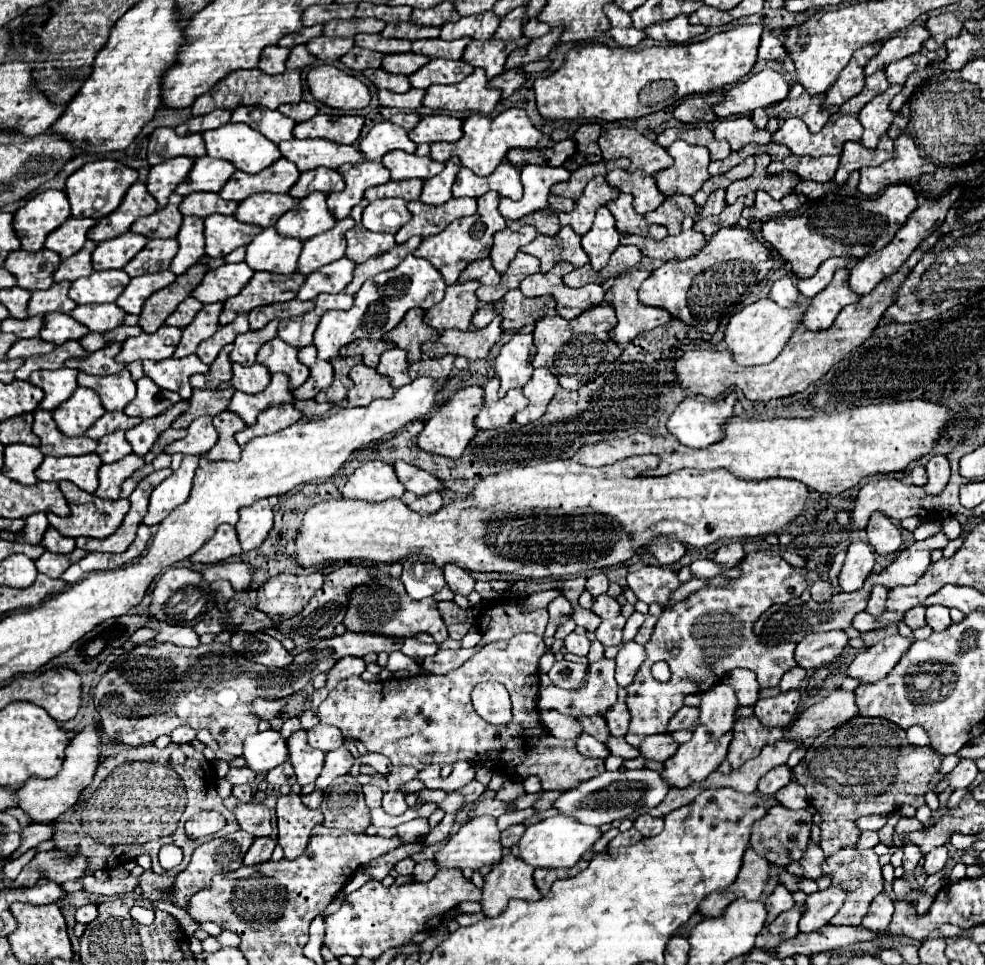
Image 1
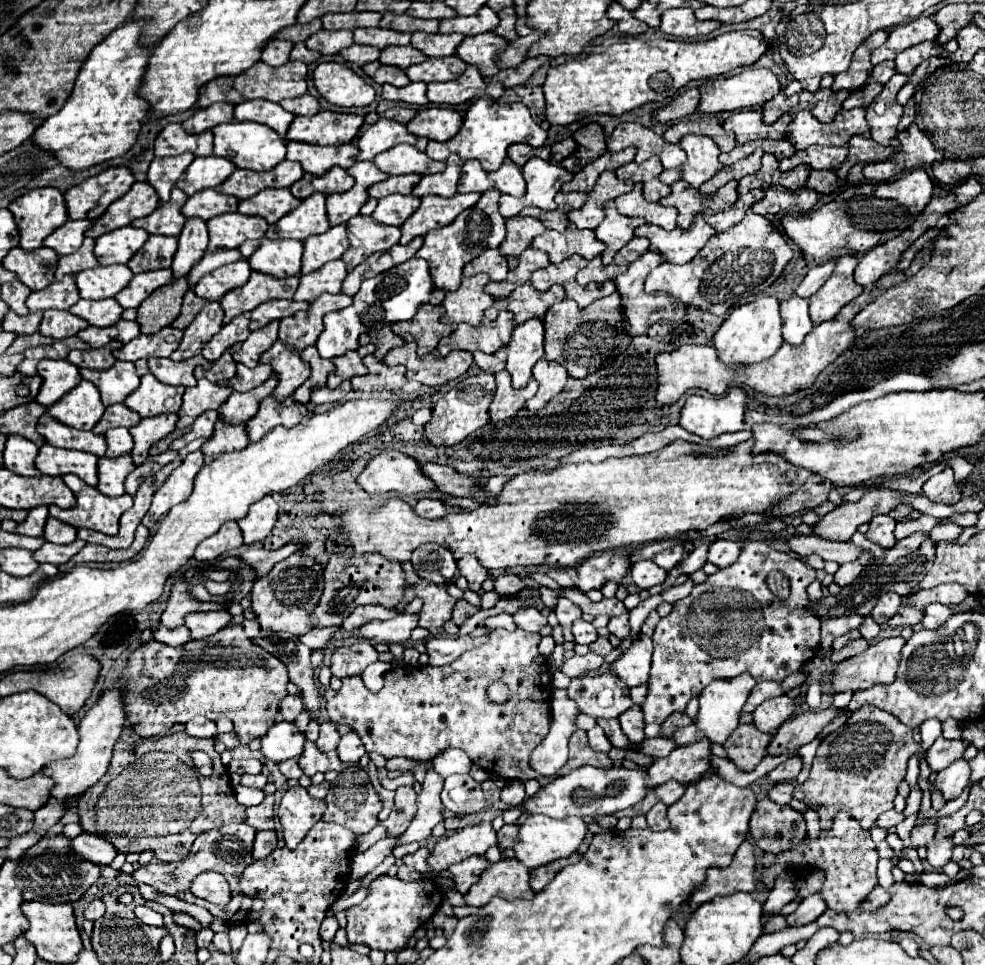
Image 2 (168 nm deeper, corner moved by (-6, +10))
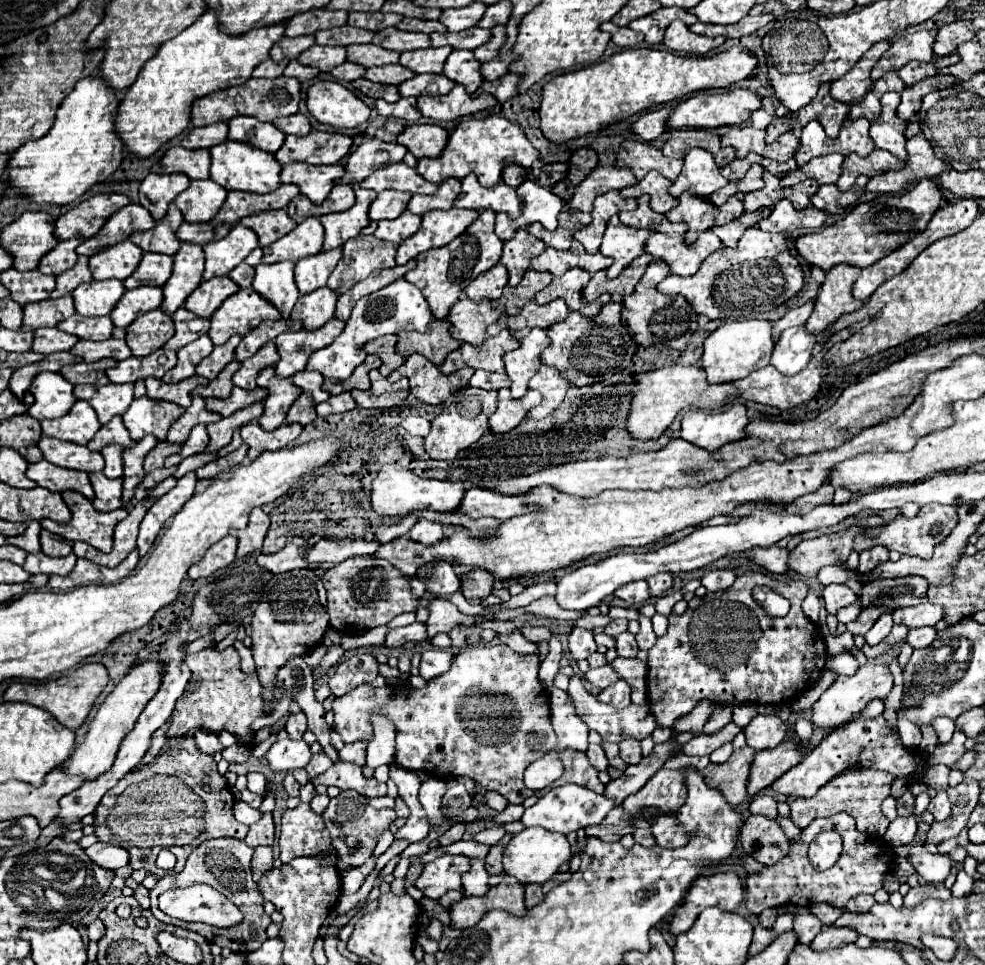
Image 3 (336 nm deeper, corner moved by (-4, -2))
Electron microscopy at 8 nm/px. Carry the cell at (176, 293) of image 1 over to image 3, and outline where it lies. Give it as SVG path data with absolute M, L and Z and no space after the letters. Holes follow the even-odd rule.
M154 309L150 313L140 315L126 329L126 343L132 349L134 357L144 357L160 349L174 333L174 323L170 315L162 309Z

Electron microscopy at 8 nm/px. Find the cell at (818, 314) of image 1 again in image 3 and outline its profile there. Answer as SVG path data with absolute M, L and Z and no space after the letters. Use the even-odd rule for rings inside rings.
M836 265L826 273L826 281L814 301L814 311L806 321L806 329L812 335L822 333L840 315L858 311L864 303L852 297L852 285L858 279L860 269L852 265Z

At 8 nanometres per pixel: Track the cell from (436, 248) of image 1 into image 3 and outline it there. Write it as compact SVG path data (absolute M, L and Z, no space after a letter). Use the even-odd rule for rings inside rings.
M494 211L480 213L480 217L452 243L448 243L446 247L424 251L416 257L418 265L404 279L422 291L432 311L432 317L444 319L450 307L462 297L462 291L466 289L466 285L474 281L480 273L492 269L500 261L502 241L494 233L494 217L496 217Z

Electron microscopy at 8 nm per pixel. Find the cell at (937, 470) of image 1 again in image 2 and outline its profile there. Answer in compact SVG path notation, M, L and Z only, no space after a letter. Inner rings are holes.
M946 467L944 471L936 473L934 477L930 477L924 487L922 487L924 495L930 499L930 501L936 501L936 503L946 503L946 505L952 505L952 503L958 503L962 499L960 491L956 489L956 481L954 481L954 471L950 467Z

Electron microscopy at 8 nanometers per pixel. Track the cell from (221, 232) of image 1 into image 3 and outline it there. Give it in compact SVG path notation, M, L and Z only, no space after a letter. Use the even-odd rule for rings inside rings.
M236 223L236 227L230 229L230 233L220 239L204 245L206 255L206 269L204 269L204 281L220 275L228 275L232 267L240 265L250 251L258 247L258 237L252 233L252 229Z

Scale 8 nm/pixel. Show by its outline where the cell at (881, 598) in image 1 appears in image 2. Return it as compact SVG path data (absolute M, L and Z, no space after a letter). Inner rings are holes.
M884 593L878 597L878 603L872 609L872 617L876 623L886 623L892 615L896 615L900 609L900 595L896 593Z

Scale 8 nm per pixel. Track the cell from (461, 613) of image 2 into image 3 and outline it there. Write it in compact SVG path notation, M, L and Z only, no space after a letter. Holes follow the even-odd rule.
M454 627L448 635L452 639L452 645L454 647L464 647L464 645L470 645L470 643L478 643L480 641L480 627Z

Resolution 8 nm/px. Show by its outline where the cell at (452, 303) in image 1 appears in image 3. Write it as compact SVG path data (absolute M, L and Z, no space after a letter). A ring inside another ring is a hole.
M464 297L456 301L448 313L448 321L452 323L452 337L470 345L482 345L486 339L486 327L496 323L502 315L502 309L496 309L492 301L474 303Z

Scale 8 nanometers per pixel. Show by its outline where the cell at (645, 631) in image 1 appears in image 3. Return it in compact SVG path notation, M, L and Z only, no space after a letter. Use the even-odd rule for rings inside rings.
M640 615L638 621L640 621L640 631L636 635L636 641L638 641L638 647L640 649L646 649L648 651L656 643L656 635L652 631L652 621L648 617L644 617L644 615Z

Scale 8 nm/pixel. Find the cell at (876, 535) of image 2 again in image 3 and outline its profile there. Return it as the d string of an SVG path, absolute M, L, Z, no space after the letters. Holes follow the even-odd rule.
M872 547L860 553L860 565L858 565L858 573L870 573L872 569L876 569L876 565L888 561L888 549L886 547Z

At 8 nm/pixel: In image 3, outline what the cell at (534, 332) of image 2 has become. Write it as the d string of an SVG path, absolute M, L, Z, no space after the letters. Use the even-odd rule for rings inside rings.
M532 329L528 337L520 343L516 351L504 355L506 373L512 379L512 397L520 399L528 391L528 381L534 377L536 369L540 369L540 355L550 345L550 337L546 329Z

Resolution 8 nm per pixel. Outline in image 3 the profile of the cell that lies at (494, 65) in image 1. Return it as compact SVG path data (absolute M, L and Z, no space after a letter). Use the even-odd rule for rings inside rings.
M460 49L452 51L446 65L444 65L444 75L452 79L454 83L460 83L466 87L466 93L474 93L482 85L482 75L480 75L480 61L474 59L472 51Z

